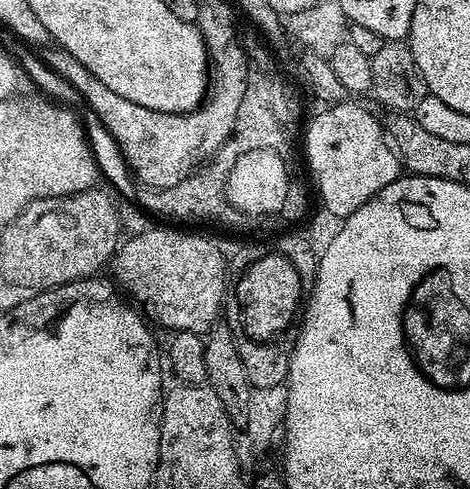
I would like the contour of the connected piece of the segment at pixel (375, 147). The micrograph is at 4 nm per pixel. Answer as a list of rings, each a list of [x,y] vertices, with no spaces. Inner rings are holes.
[[[342,102],[334,103],[332,106],[326,107],[329,108],[326,112],[321,112],[313,121],[309,124],[309,129],[304,129],[303,135],[305,134],[305,156],[309,159],[309,168],[313,171],[313,180],[317,183],[317,188],[321,191],[321,204],[323,208],[329,211],[335,216],[340,216],[342,218],[349,217],[356,208],[363,206],[369,201],[372,196],[375,195],[379,190],[383,190],[383,186],[387,186],[391,183],[392,180],[398,179],[399,173],[402,171],[403,165],[387,135],[386,129],[383,127],[382,121],[381,124],[368,112],[367,109],[361,105],[361,102],[353,102],[357,104],[341,104]]]

